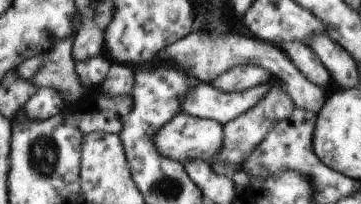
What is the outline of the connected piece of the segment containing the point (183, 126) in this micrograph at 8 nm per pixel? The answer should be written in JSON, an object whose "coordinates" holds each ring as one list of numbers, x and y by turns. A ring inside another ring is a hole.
{"coordinates":[[180,112,165,127,161,127,161,130,155,135,155,145,163,157,172,161,179,161,183,164,185,161,201,159,201,161,213,165,223,147,223,129,224,126,217,121,191,117,191,115]]}

